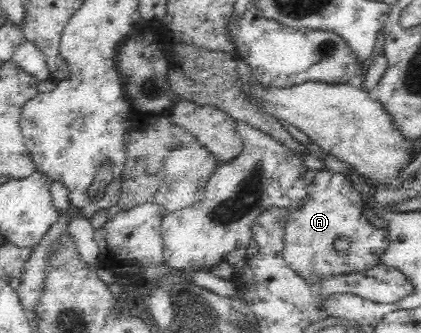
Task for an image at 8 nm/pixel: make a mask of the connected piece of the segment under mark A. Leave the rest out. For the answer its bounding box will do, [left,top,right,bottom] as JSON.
[283,170,390,283]

